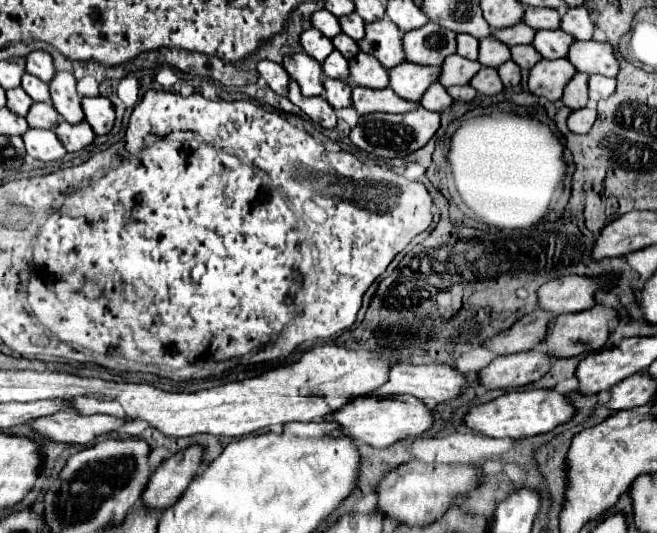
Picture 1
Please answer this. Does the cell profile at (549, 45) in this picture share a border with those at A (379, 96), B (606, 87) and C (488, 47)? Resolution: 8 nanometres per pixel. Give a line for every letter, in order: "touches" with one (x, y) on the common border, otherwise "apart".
A: apart
B: apart
C: apart

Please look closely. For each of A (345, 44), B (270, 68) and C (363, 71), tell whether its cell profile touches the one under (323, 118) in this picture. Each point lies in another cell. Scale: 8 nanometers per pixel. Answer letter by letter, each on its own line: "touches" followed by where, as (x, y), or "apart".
A: apart
B: touches (288, 87)
C: apart

